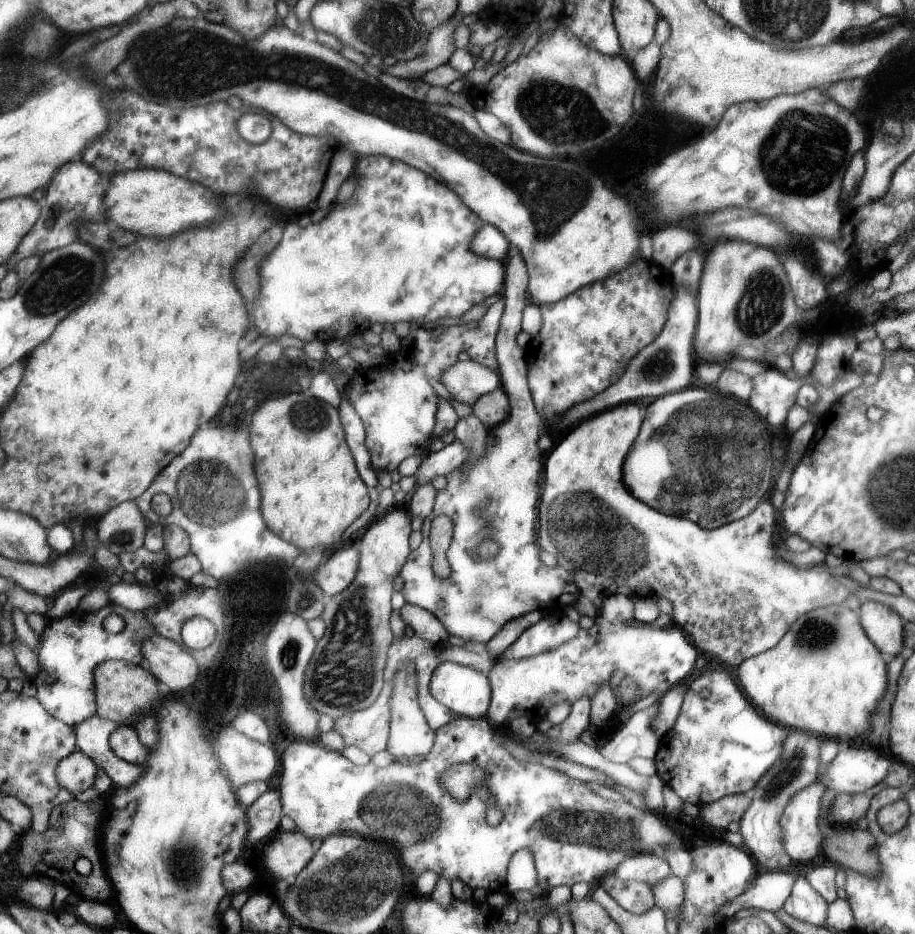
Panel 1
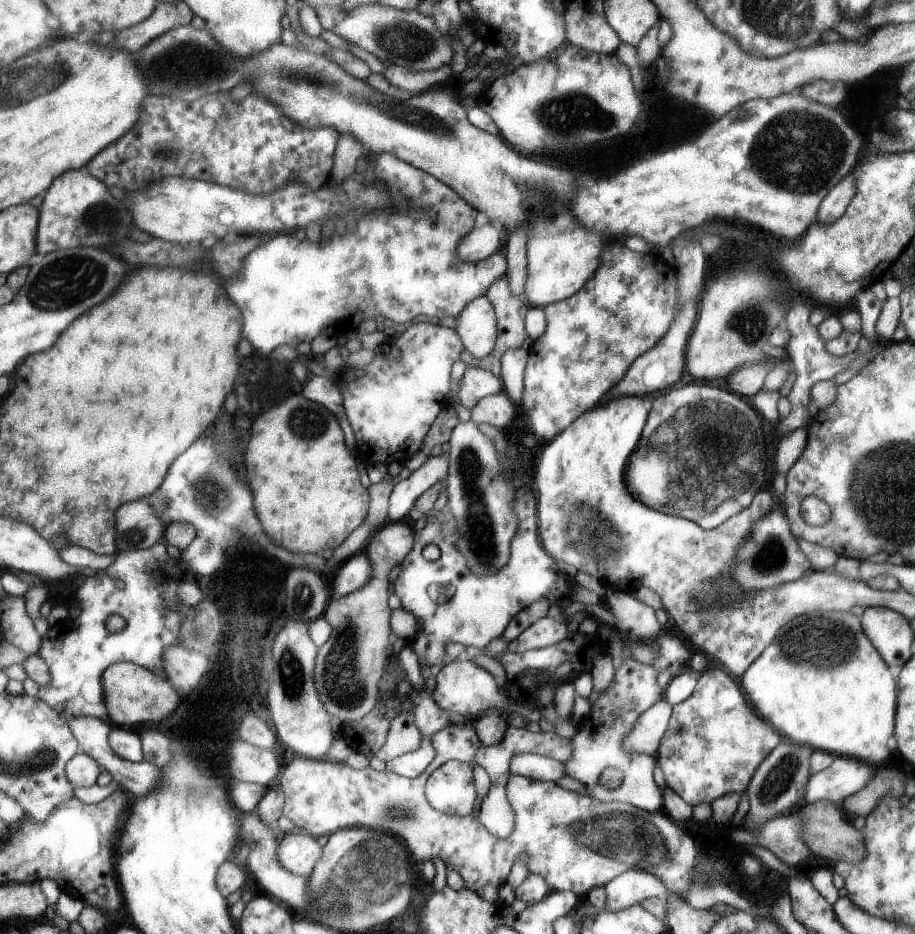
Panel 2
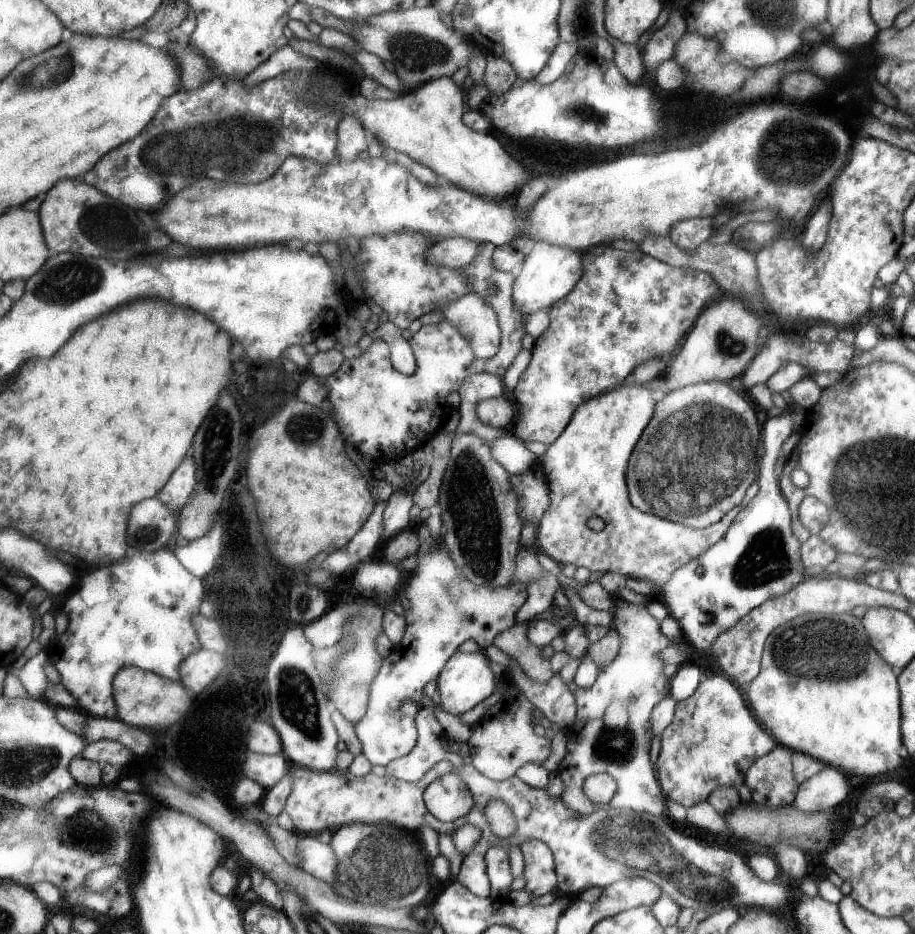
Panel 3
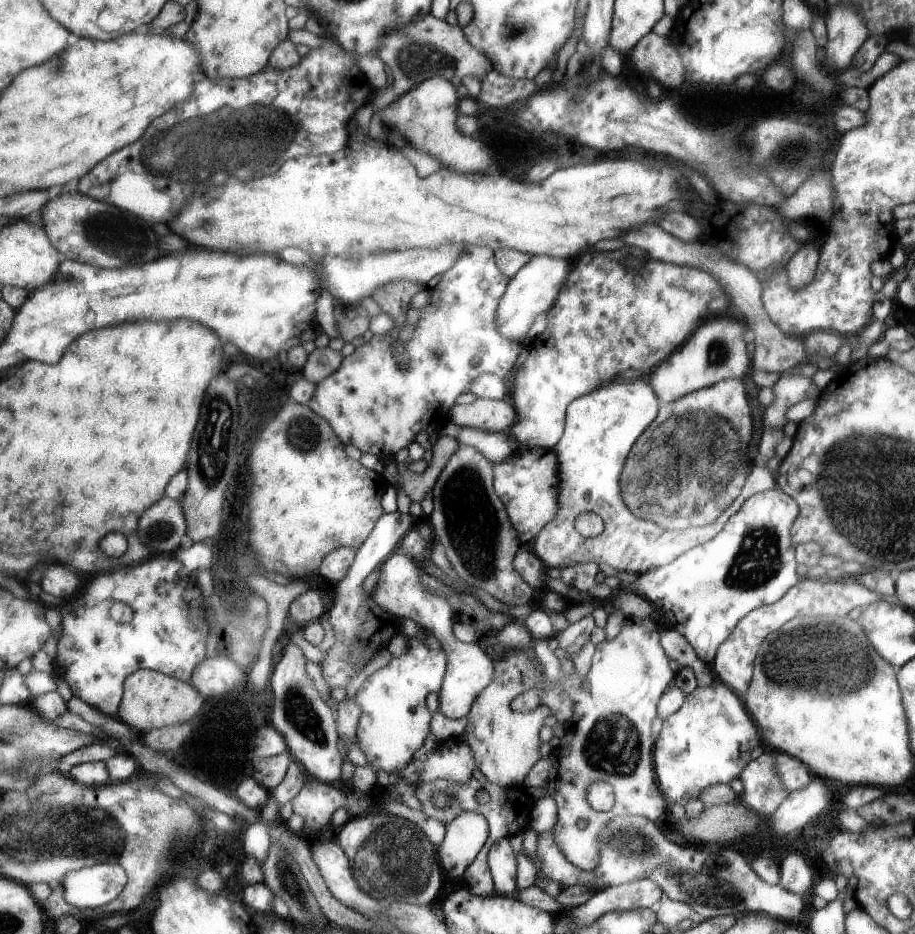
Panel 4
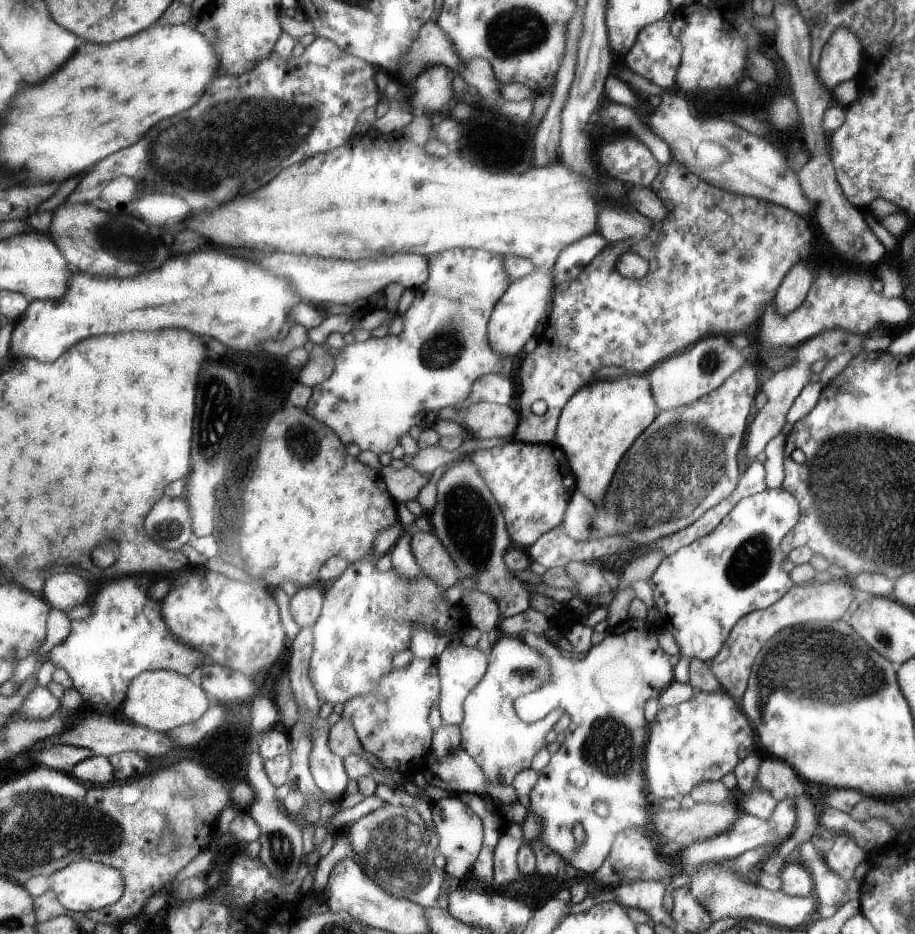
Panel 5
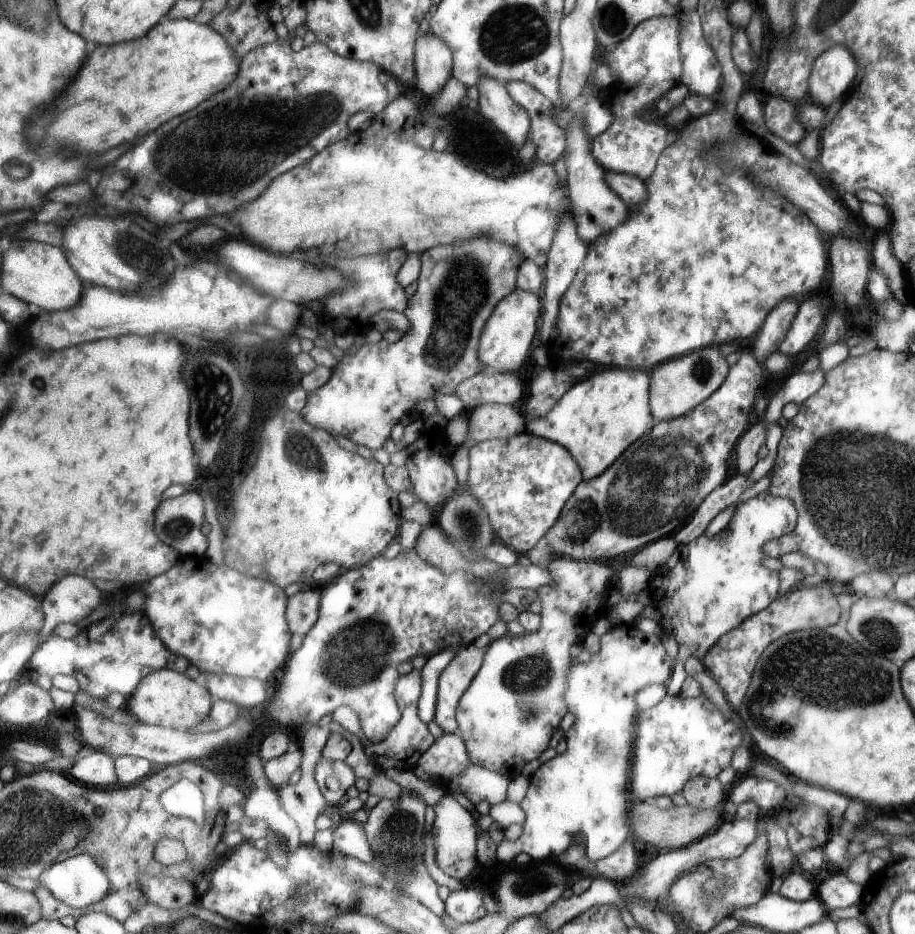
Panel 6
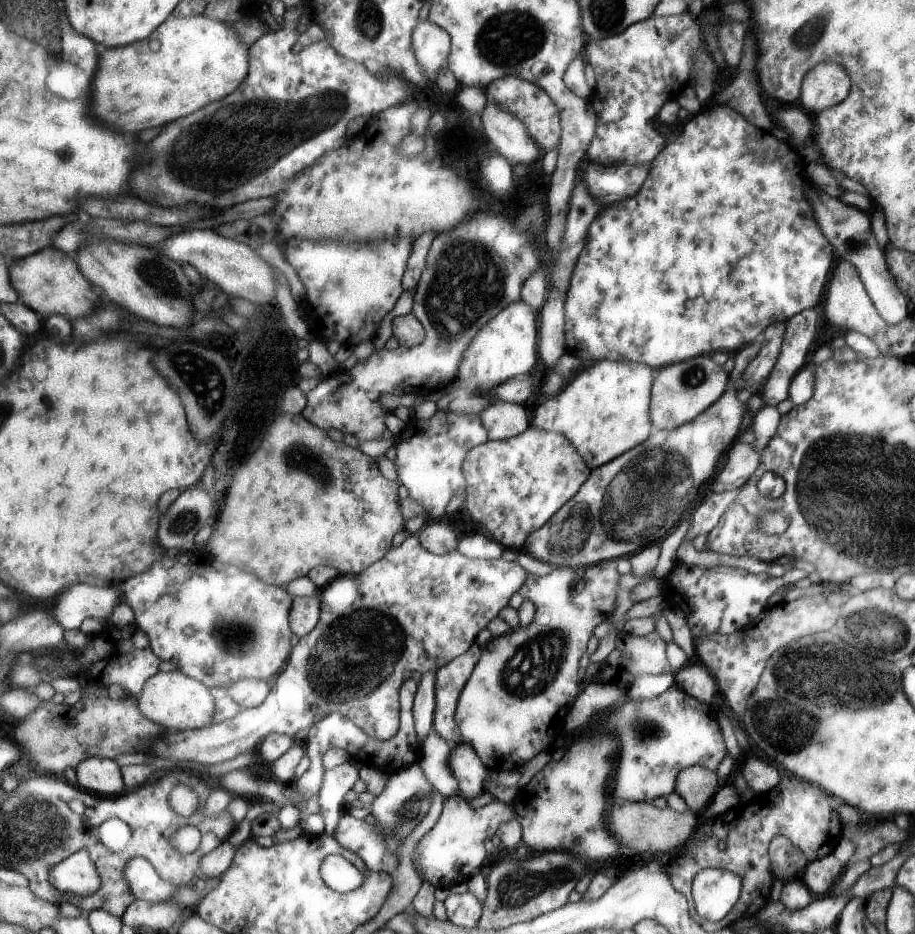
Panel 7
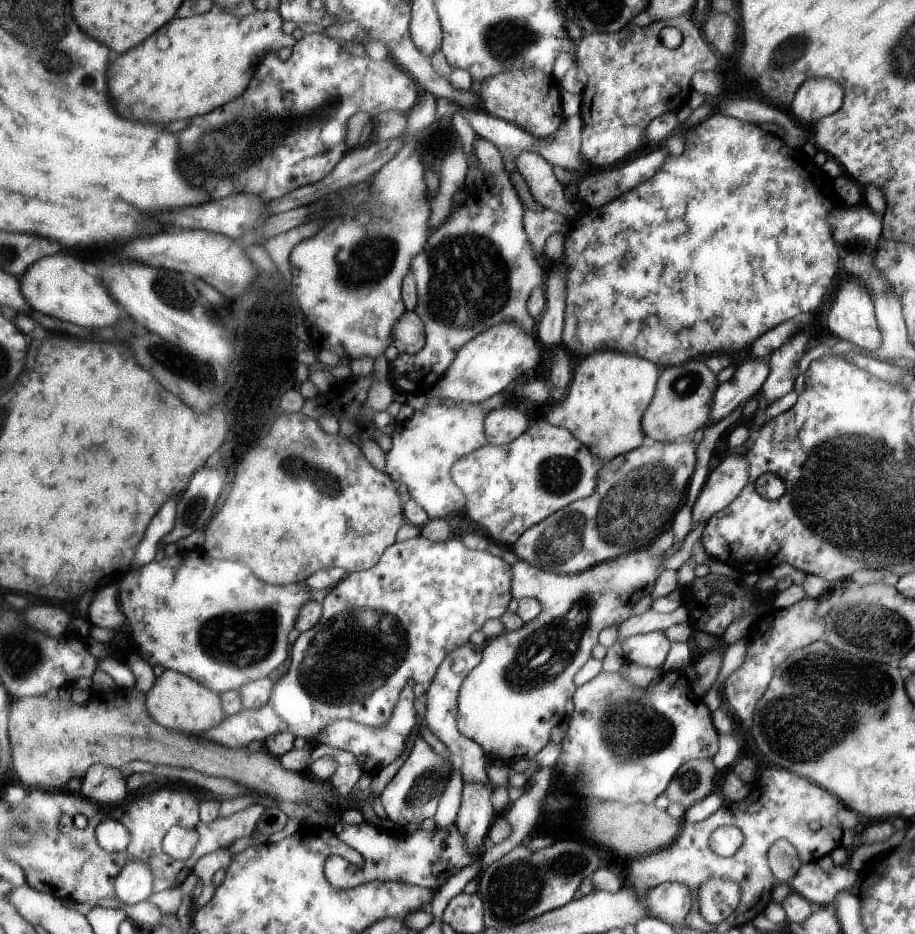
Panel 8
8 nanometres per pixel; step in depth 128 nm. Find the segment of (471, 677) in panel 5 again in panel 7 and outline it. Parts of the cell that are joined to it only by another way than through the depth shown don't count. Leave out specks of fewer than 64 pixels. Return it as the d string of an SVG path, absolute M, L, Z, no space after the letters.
M474 642L465 652L435 672L435 710L432 729L450 745L463 743L454 721L454 711L459 693L480 656L481 647Z

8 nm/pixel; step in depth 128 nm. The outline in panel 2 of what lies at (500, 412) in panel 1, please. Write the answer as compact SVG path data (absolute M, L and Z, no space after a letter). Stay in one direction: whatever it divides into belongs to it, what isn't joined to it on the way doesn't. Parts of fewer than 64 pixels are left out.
M503 390L478 400L470 411L470 419L478 426L489 424L504 432L513 418L513 404Z

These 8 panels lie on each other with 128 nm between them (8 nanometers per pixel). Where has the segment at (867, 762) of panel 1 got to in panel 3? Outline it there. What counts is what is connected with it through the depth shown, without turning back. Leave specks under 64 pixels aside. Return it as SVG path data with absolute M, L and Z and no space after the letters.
M825 765L799 784L791 805L804 813L832 810L851 790L847 779L838 768Z

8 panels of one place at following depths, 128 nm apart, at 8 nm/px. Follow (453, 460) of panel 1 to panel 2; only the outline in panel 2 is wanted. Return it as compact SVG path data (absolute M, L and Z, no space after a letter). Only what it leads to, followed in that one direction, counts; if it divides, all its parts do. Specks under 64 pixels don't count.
M448 454L427 456L425 462L410 472L404 480L392 486L388 498L387 522L397 522L405 518L417 497L439 479L444 479L448 471Z

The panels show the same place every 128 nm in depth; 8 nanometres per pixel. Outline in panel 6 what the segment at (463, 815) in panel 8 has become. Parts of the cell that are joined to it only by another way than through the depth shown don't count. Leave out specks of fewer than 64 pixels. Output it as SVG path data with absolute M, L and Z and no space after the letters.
M441 733L434 737L428 750L419 757L414 776L421 780L440 778L443 782L462 773L471 764L461 737L456 733Z

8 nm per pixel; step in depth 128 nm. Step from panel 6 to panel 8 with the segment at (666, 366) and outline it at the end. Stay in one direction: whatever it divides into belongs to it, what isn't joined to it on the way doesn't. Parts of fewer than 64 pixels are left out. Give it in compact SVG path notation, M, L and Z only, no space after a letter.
M689 360L687 364L665 367L659 373L658 384L655 387L654 398L642 414L642 431L647 442L659 441L673 443L703 428L710 420L710 404L714 400L714 392L719 380L704 362Z

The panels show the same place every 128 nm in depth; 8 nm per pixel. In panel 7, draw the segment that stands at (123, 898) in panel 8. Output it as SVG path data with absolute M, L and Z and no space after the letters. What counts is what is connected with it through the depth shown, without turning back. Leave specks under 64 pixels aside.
M141 857L130 858L123 869L123 880L135 899L152 903L165 901L177 888L164 881L155 872L148 860Z

